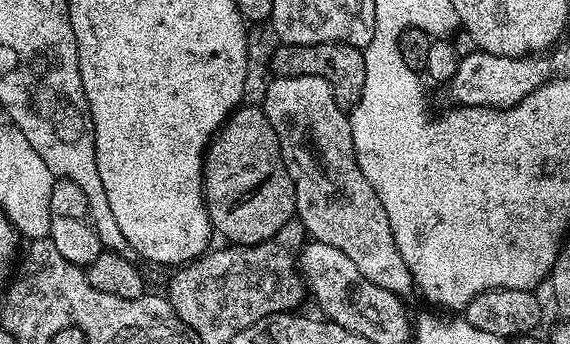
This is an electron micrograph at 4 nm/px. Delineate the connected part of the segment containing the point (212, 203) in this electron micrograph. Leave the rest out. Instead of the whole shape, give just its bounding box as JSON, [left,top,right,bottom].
[203,103,296,245]

